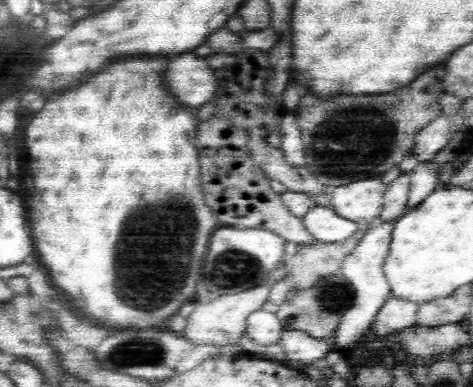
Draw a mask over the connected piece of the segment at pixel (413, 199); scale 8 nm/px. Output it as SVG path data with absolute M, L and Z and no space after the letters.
M432 162L420 163L409 173L410 192L404 213L411 211L417 204L420 204L434 189L442 186L438 177L438 165Z

